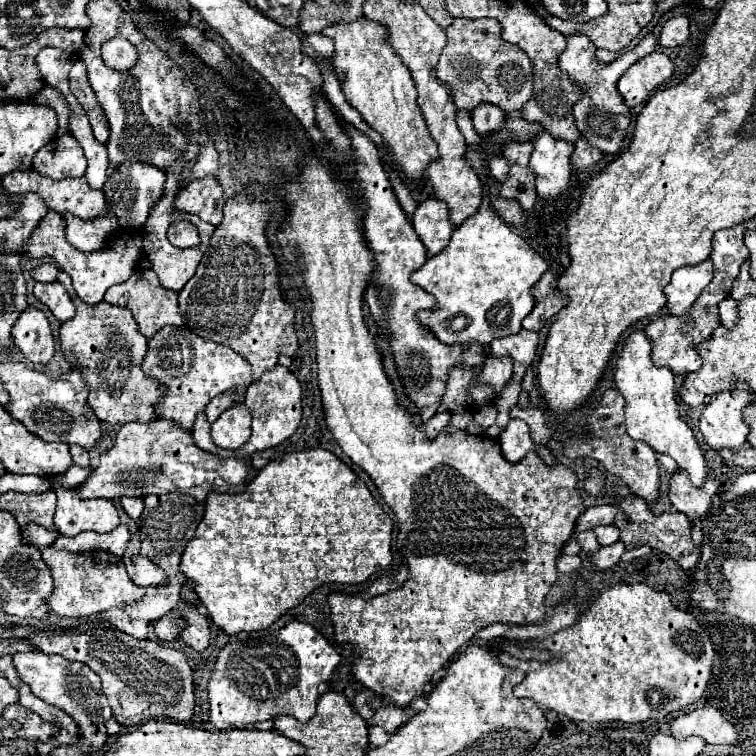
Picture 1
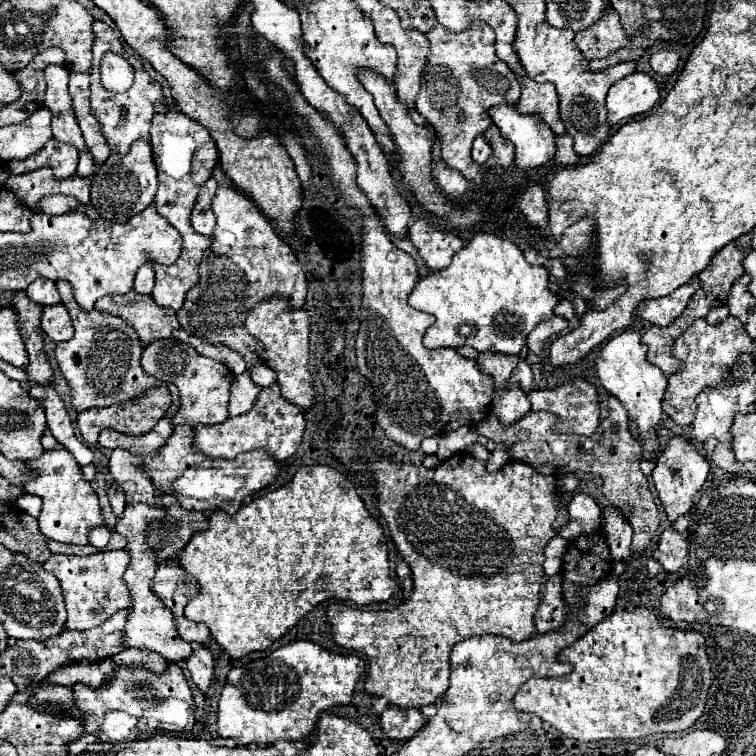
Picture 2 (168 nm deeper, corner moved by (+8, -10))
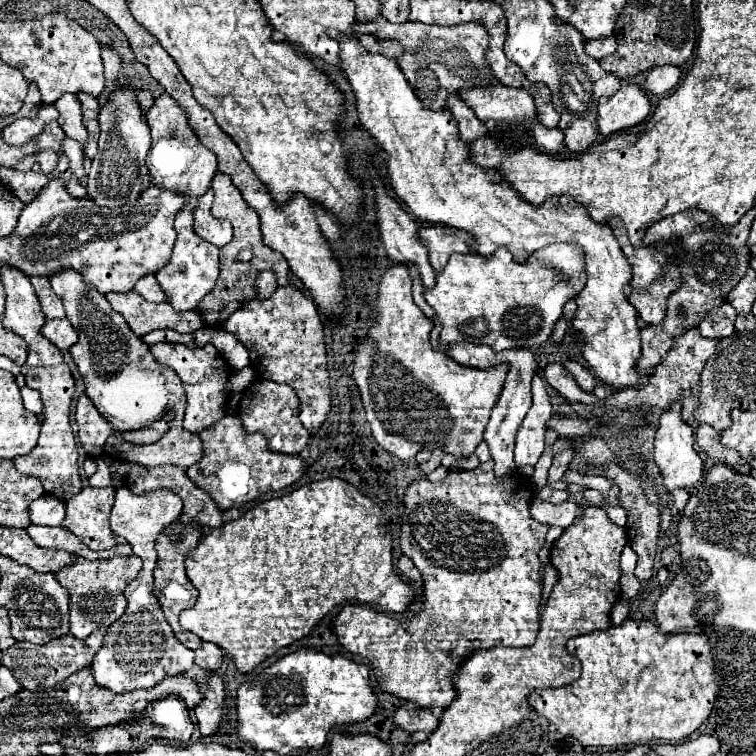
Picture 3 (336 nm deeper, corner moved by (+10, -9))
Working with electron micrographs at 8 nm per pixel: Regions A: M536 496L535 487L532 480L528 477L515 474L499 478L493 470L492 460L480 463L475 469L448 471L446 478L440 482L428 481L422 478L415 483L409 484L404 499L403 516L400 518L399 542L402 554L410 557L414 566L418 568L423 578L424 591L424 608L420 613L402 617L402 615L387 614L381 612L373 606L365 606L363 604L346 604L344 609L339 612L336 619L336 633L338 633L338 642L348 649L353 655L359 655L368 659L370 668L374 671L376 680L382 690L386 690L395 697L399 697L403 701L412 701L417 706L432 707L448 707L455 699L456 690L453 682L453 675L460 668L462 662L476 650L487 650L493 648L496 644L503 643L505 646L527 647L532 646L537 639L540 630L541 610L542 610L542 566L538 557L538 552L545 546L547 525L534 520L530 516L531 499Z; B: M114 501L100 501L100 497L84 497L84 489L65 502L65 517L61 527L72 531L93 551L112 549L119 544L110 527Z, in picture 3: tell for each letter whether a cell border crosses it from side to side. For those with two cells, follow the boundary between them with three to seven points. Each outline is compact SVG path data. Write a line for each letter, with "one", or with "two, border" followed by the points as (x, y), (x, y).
A: one
B: one

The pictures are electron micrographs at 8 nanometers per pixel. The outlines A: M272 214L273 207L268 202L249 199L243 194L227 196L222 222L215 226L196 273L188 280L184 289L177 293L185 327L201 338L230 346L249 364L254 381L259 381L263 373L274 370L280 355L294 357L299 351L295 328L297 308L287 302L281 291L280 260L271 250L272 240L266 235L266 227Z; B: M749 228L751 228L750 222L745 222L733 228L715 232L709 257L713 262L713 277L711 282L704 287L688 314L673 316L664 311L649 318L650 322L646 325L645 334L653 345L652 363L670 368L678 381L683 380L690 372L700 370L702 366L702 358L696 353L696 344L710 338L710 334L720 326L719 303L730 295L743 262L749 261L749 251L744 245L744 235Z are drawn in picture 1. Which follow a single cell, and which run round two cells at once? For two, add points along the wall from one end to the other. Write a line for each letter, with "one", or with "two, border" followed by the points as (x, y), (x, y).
A: one
B: one

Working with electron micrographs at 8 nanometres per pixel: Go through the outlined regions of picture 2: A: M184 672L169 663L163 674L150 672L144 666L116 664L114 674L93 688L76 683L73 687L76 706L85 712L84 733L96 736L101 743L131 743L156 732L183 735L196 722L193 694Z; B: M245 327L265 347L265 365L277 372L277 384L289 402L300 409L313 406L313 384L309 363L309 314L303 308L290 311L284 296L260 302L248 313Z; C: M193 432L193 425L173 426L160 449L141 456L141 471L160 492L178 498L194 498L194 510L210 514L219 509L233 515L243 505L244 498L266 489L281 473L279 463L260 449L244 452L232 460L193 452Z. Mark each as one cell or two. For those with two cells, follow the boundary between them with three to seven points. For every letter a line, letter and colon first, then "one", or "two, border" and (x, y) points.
A: one
B: one
C: one

